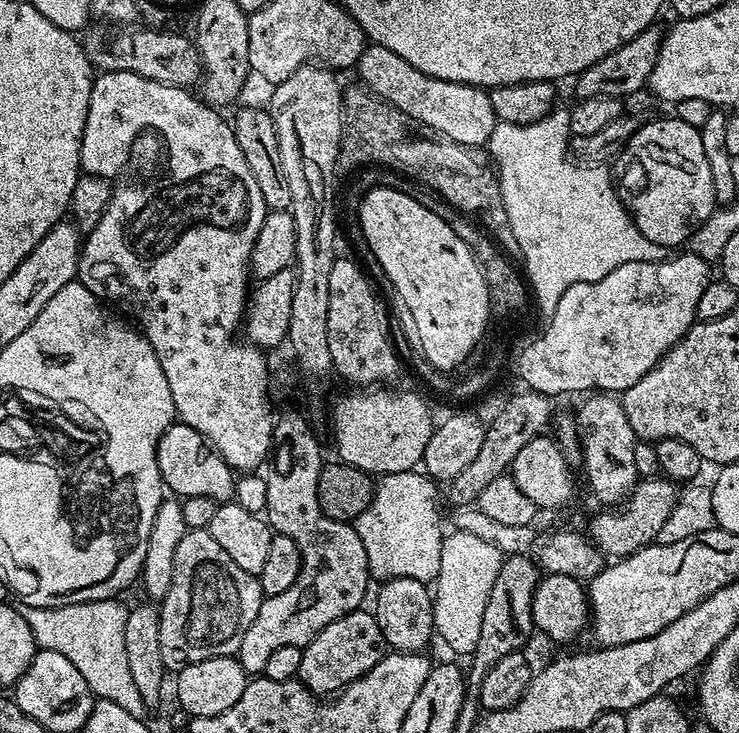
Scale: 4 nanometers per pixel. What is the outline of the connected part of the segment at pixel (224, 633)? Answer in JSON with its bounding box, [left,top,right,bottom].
[159,528,262,674]

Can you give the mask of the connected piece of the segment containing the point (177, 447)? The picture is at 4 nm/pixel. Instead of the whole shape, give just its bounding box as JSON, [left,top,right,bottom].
[158,422,237,502]

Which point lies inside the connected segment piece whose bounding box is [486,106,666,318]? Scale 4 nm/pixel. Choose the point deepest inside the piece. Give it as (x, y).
(570, 224)

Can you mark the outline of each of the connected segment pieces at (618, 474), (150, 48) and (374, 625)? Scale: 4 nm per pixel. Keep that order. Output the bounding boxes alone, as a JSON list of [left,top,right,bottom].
[[578,394,638,506],[83,26,202,88],[299,610,386,698]]

